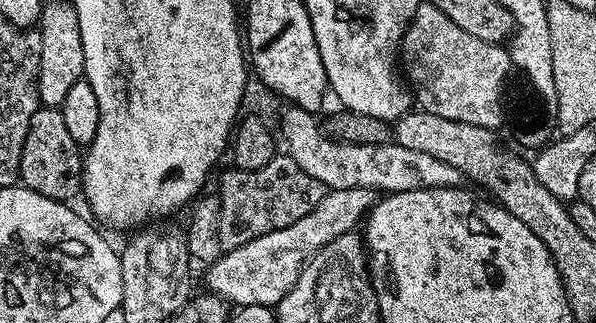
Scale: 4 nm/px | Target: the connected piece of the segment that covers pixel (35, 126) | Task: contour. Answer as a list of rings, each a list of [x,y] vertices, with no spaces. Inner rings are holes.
[[[39,106],[38,111],[32,113],[32,121],[28,125],[28,137],[24,137],[24,149],[20,153],[18,177],[21,186],[32,189],[49,199],[74,201],[70,199],[79,198],[82,190],[83,158],[83,148],[76,141],[72,141],[72,136],[68,134],[68,129],[64,126],[64,117],[62,116],[61,110],[56,107]]]

